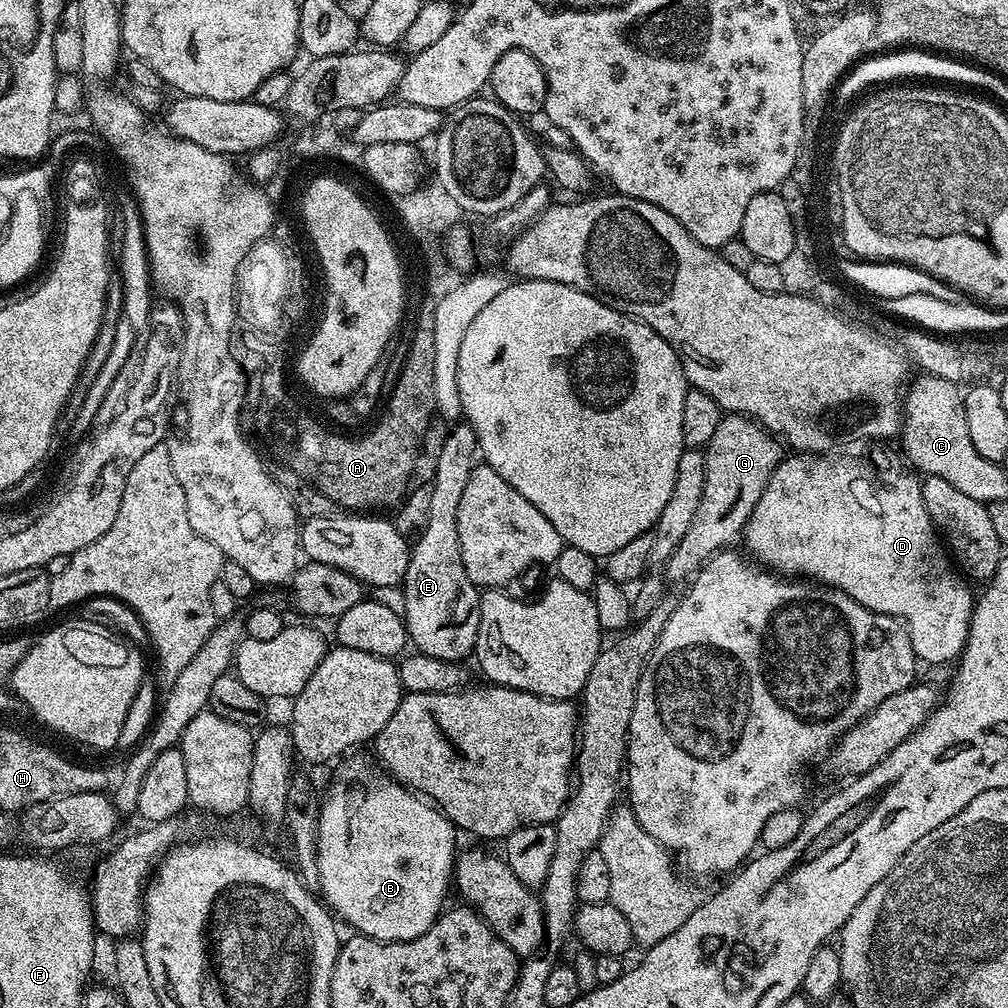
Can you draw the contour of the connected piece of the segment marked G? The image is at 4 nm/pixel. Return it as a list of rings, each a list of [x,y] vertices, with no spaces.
[[[724,414],[718,422],[718,430],[714,430],[714,438],[710,438],[703,453],[706,482],[702,486],[702,502],[694,514],[694,522],[690,522],[686,534],[682,534],[682,542],[678,542],[674,554],[666,562],[666,576],[671,583],[673,580],[674,583],[683,585],[691,581],[717,552],[727,549],[731,545],[728,543],[743,533],[758,498],[762,498],[762,490],[766,490],[766,482],[770,482],[770,474],[774,474],[781,460],[785,459],[786,448],[772,432],[760,425],[760,421],[753,420],[751,416]]]

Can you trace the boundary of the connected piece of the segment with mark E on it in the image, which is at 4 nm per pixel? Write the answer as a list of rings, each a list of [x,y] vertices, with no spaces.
[[[467,422],[457,423],[453,428],[456,429],[445,438],[444,445],[440,448],[440,457],[436,460],[436,477],[431,477],[430,480],[432,485],[430,518],[423,530],[415,537],[410,548],[410,562],[402,585],[402,593],[404,592],[402,615],[411,647],[415,651],[426,654],[430,658],[460,662],[465,659],[463,656],[473,655],[480,621],[482,592],[466,574],[466,566],[462,566],[462,550],[458,542],[458,526],[456,525],[458,501],[462,498],[462,490],[466,490],[466,482],[470,482],[470,474],[477,463],[478,445],[474,430]]]

